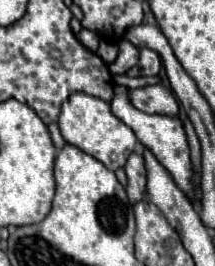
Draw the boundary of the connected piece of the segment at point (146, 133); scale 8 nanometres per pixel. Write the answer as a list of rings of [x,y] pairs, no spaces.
[[[115,85],[115,97],[111,99],[111,111],[115,117],[119,117],[127,127],[133,129],[133,133],[137,135],[139,143],[145,145],[155,159],[171,173],[171,177],[175,179],[175,183],[179,185],[181,191],[189,193],[191,191],[191,159],[189,159],[189,145],[187,145],[187,137],[185,137],[185,129],[181,125],[181,121],[177,117],[165,117],[165,115],[149,115],[143,113],[139,109],[135,109],[131,105],[131,97],[127,97],[129,89],[125,85]]]

